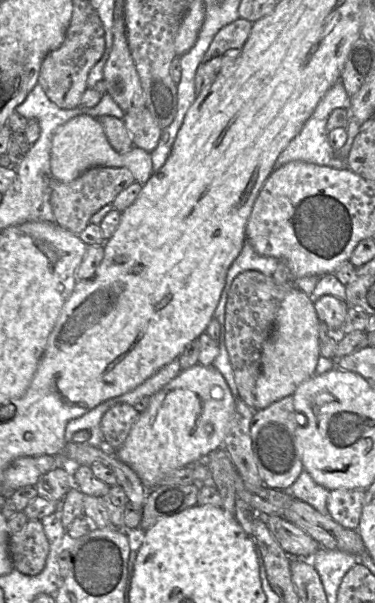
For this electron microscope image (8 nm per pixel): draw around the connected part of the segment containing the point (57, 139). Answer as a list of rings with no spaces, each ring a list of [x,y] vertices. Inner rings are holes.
[[[86,114],[74,117],[58,128],[52,139],[50,162],[54,182],[61,183],[72,182],[93,167],[127,168],[142,186],[154,174],[149,152],[134,146],[130,152],[119,154],[110,145],[100,121]]]

